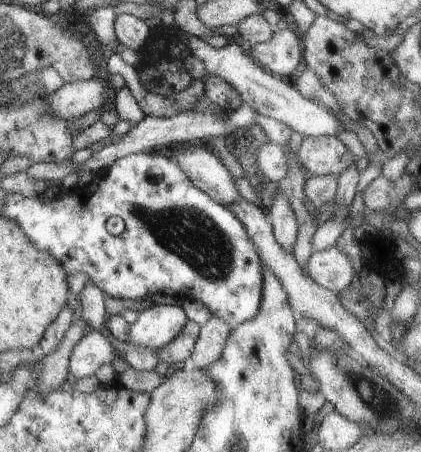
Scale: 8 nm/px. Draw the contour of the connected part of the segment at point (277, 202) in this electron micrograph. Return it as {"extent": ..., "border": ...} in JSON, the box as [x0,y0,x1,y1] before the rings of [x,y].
{"extent":[267,187,299,251],"border":[[[280,187],[278,189],[272,201],[272,207],[267,212],[272,218],[271,228],[278,244],[281,244],[287,251],[291,251],[297,239],[299,224],[291,202],[282,189]]]}

